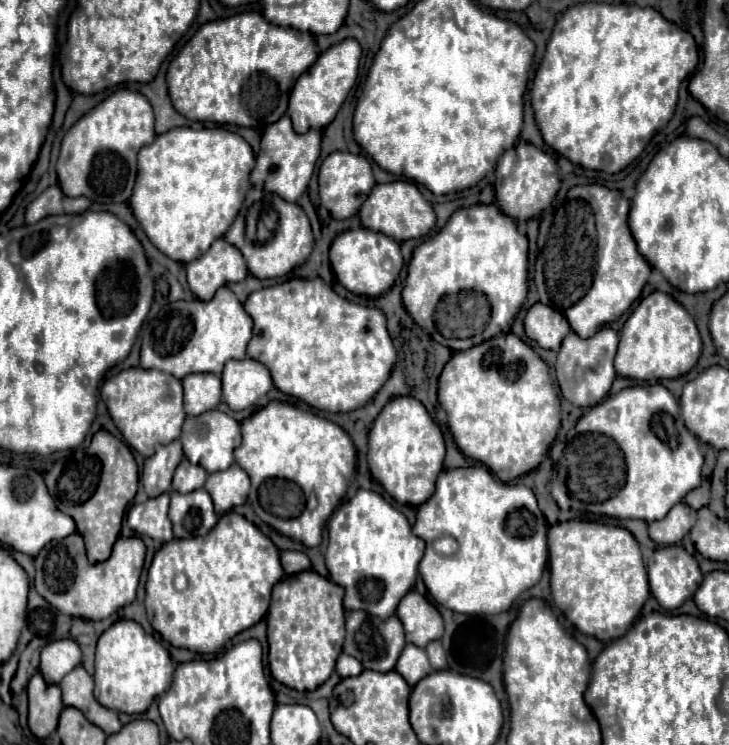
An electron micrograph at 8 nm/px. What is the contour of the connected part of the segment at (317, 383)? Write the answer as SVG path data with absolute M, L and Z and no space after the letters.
M291 278L283 284L261 288L249 294L245 312L253 318L253 338L247 346L247 356L267 366L275 386L281 392L319 410L349 412L365 406L385 384L397 358L383 312L379 308L367 308L341 298L321 278Z

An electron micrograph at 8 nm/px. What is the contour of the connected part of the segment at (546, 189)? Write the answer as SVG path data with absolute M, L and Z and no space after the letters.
M517 142L509 152L499 158L495 168L495 196L499 208L517 222L529 220L551 206L559 190L559 166L553 156L529 142Z

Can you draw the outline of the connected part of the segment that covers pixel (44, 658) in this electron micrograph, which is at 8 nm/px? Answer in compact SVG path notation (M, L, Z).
M55 640L41 652L39 672L47 684L59 684L59 680L81 664L81 648L75 640Z

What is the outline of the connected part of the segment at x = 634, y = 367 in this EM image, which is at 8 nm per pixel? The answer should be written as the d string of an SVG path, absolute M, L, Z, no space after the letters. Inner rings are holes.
M651 292L627 318L615 356L619 376L635 380L663 380L687 374L701 354L701 336L689 312L665 292Z

